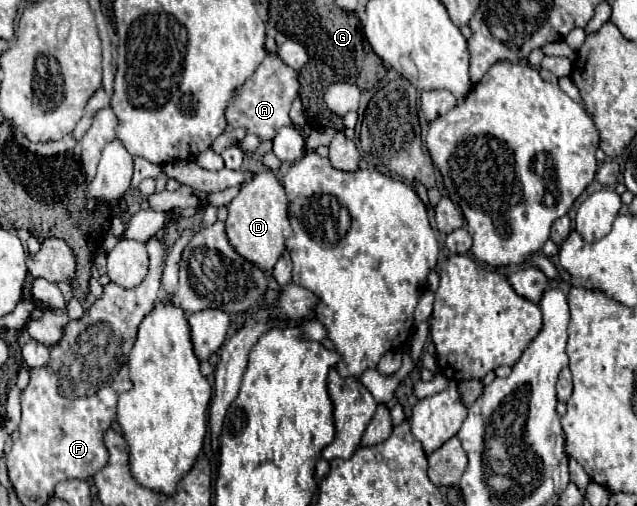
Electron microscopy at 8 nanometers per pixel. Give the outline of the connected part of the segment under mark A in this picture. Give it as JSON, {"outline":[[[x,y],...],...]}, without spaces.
{"outline":[[[267,55],[265,61],[245,81],[245,85],[239,89],[237,97],[227,107],[227,123],[235,129],[245,127],[247,133],[259,135],[261,141],[273,139],[281,127],[291,125],[289,109],[291,109],[293,99],[297,97],[297,91],[299,91],[297,73],[291,67],[287,67],[277,55]]]}

